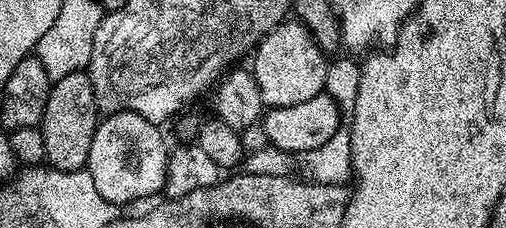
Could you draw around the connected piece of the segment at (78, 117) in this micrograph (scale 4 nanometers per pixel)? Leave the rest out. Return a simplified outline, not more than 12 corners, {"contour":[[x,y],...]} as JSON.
{"contour":[[86,71],[53,82],[41,122],[45,161],[86,166],[101,120]]}

